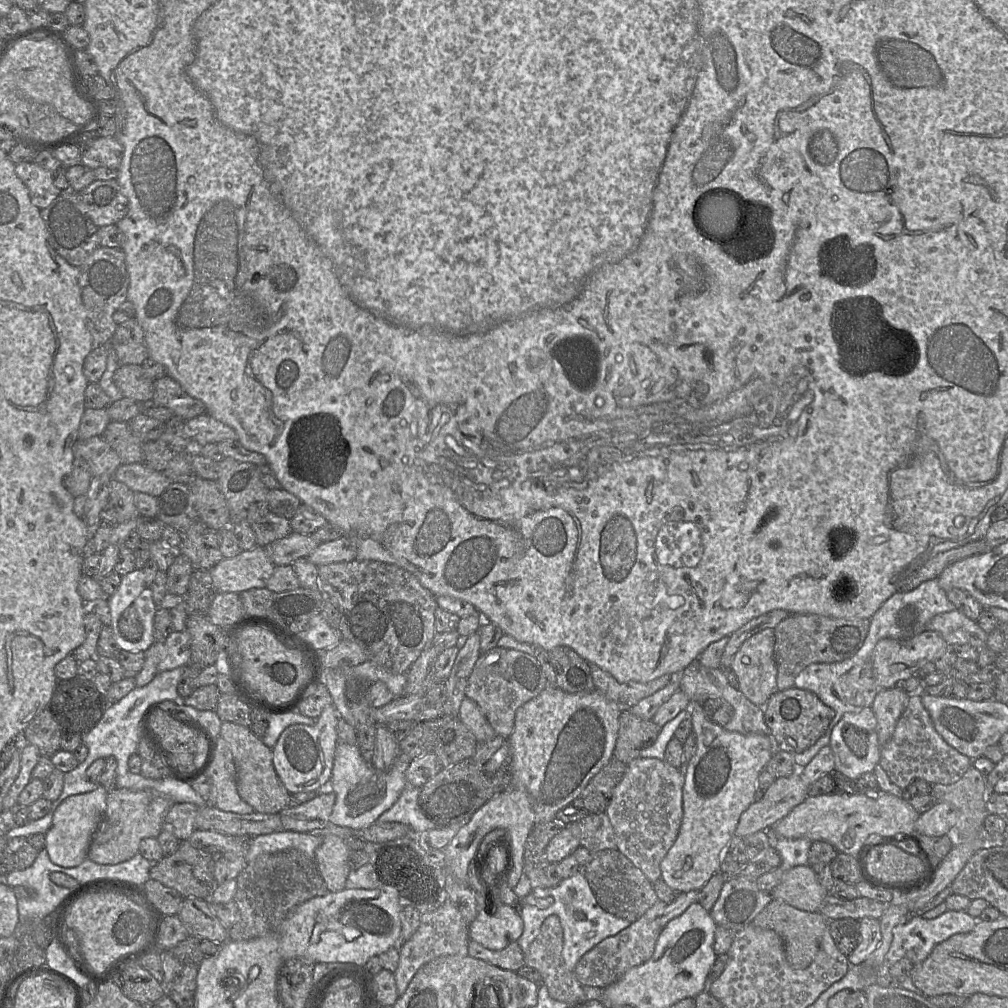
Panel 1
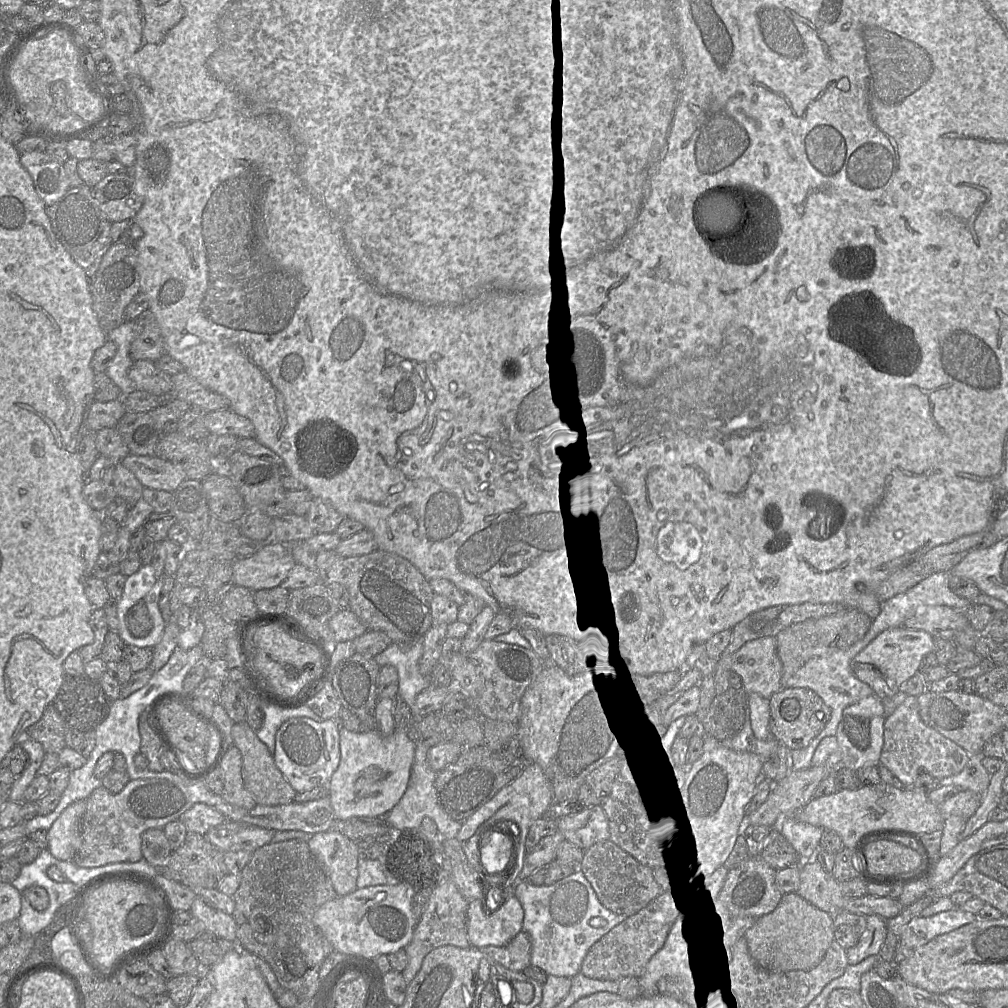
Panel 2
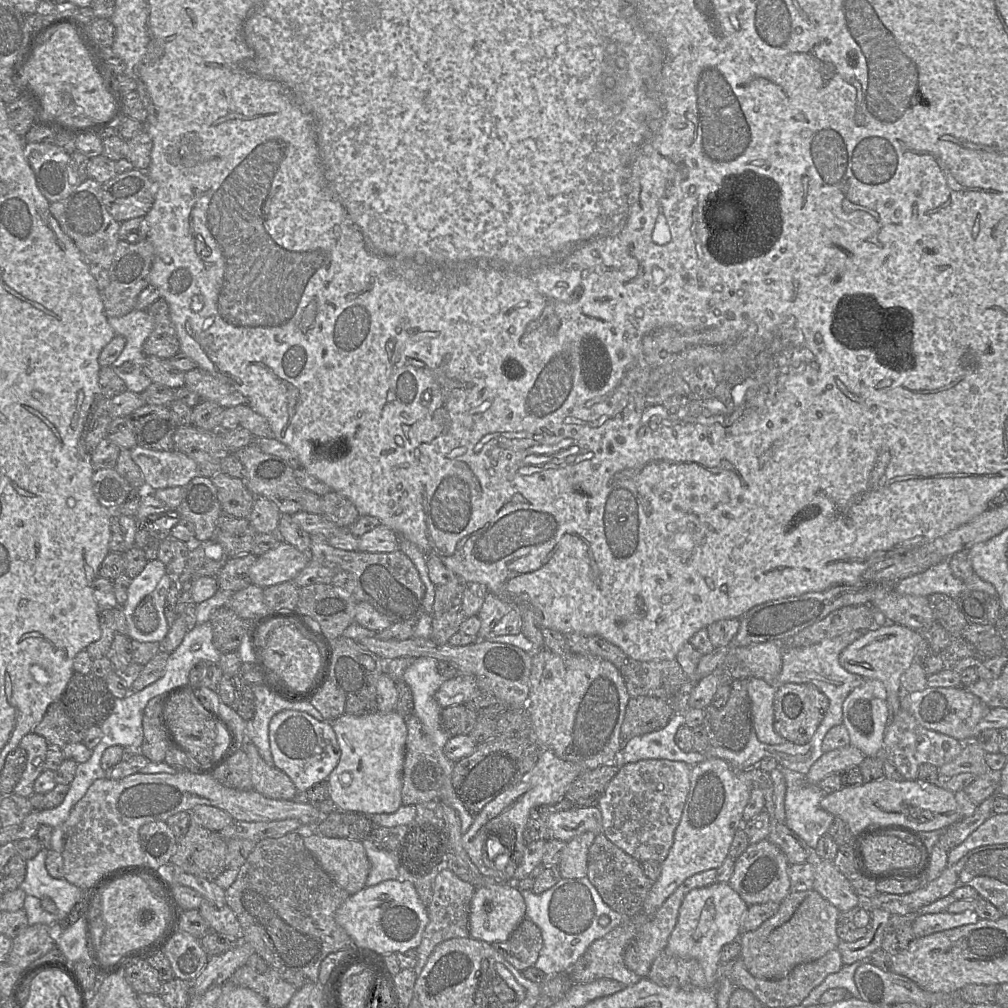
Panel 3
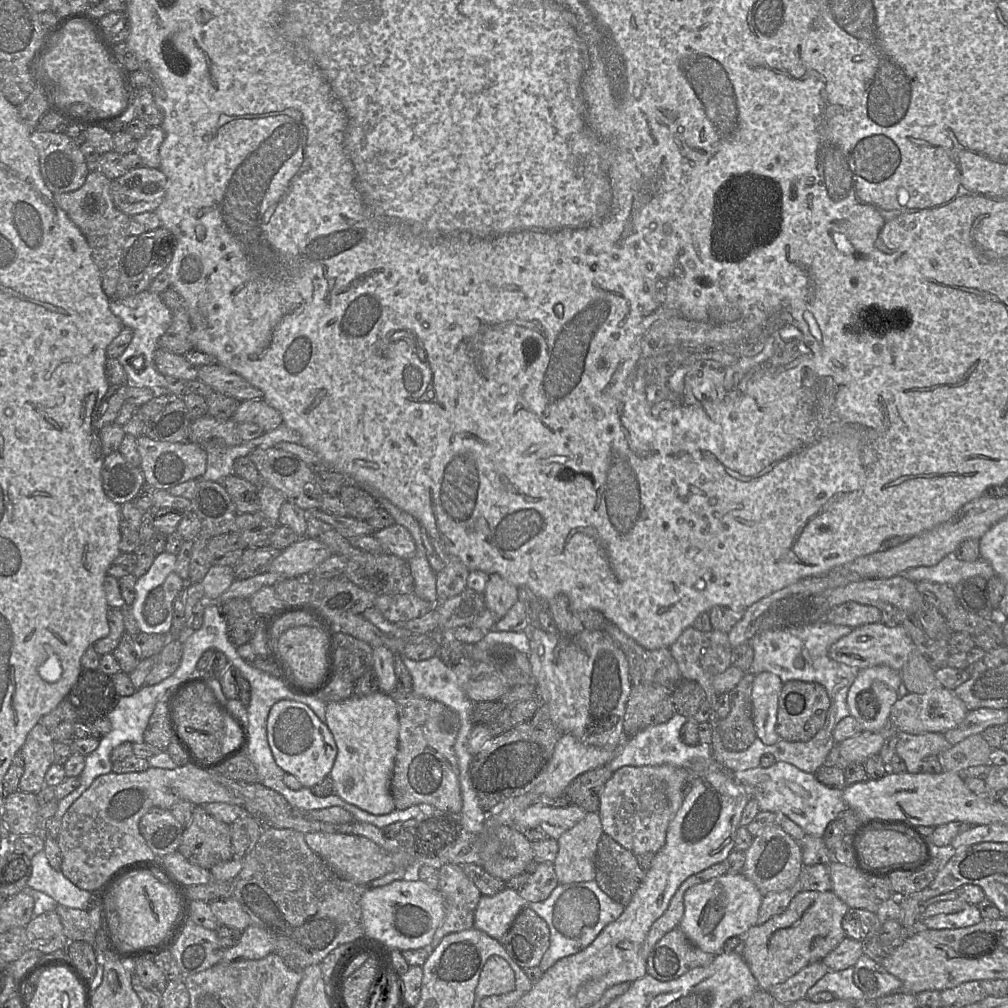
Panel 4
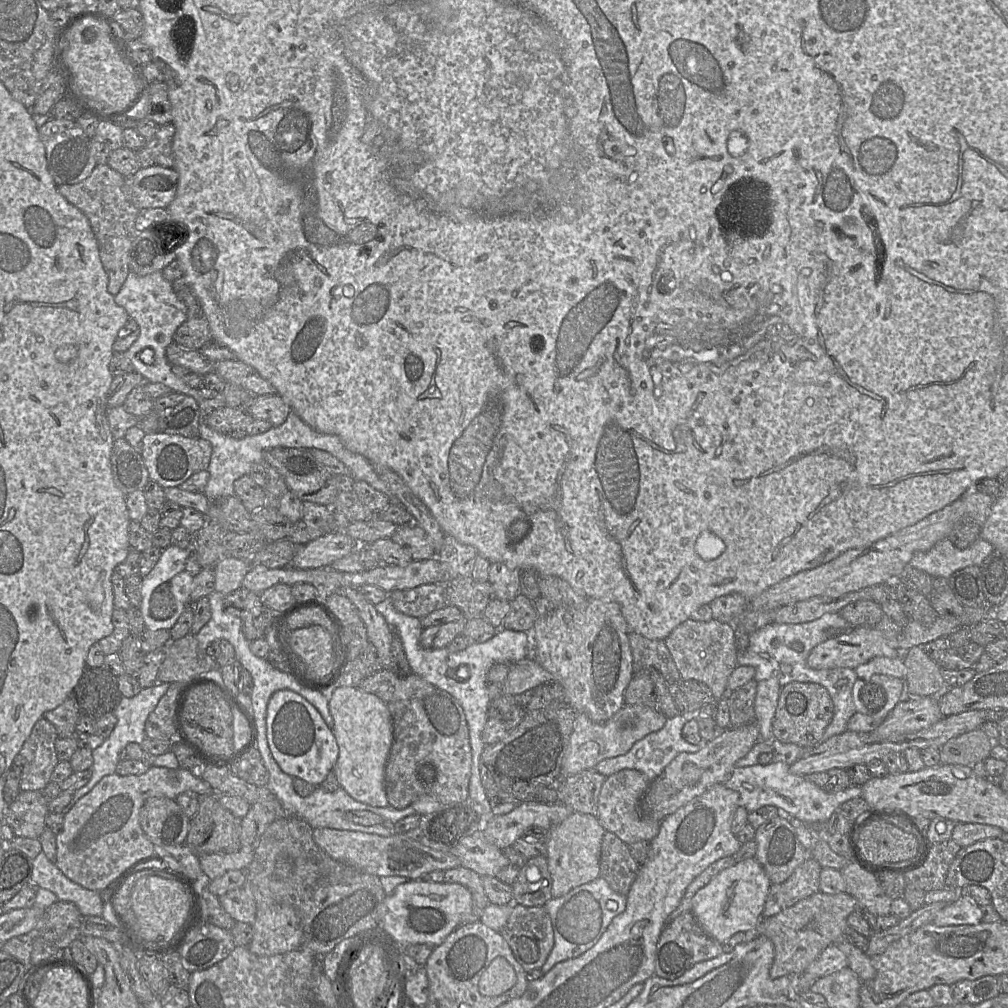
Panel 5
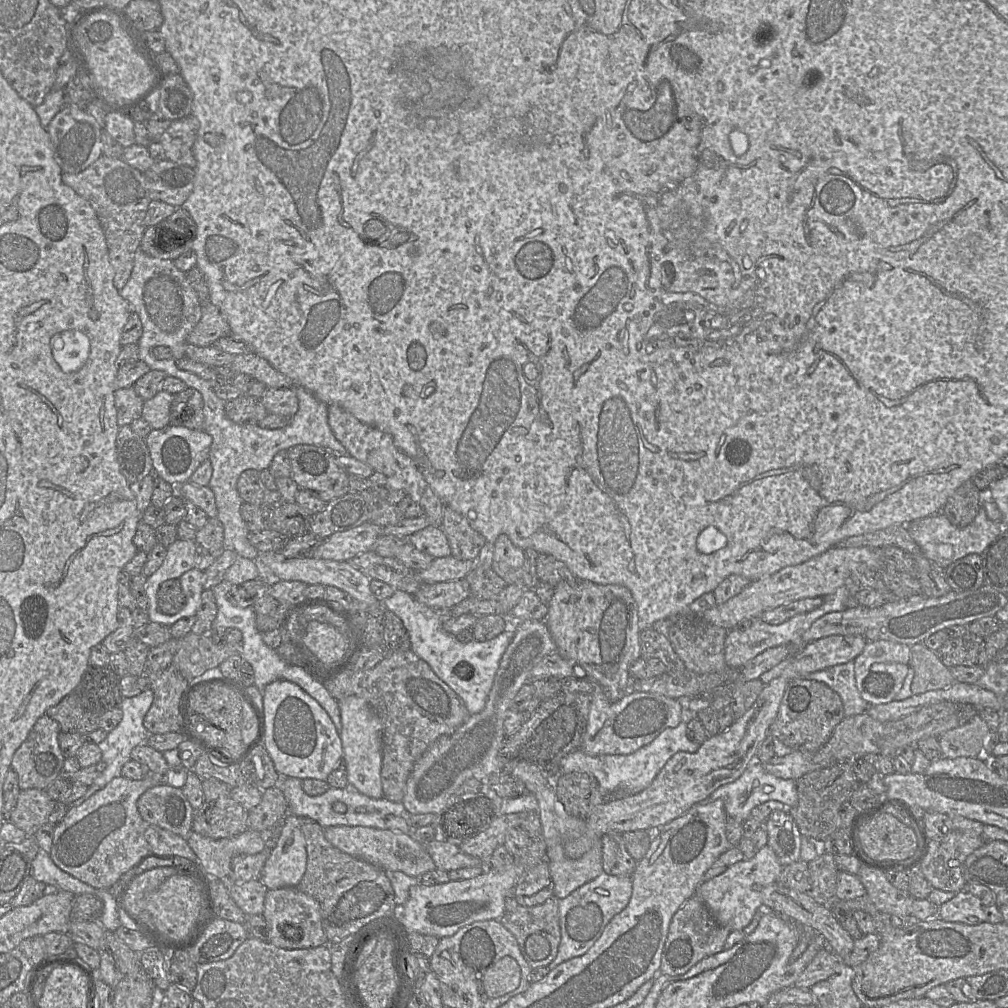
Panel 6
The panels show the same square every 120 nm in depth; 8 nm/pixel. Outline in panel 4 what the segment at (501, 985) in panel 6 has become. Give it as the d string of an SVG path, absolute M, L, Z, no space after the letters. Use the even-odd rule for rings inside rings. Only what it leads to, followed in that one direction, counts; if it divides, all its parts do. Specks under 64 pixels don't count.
M499 956L487 959L478 980L478 999L492 995L502 995L514 990L515 974L509 964Z

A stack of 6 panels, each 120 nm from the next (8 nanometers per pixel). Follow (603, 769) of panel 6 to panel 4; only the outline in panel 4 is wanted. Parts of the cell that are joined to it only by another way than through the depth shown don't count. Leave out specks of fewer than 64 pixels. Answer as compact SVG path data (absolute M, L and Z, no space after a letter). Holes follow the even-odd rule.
M675 712L667 722L642 729L628 739L625 739L620 751L609 763L606 764L606 766L612 772L623 766L640 767L670 764L676 767L682 767L693 760L712 758L710 744L697 743L695 745L687 745L680 740L679 730L687 719L688 718L684 715Z

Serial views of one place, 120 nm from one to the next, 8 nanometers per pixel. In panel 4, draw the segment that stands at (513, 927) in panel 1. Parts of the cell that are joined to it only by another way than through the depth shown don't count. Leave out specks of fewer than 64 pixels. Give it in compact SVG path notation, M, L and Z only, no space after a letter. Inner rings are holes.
M505 887L492 896L482 895L474 913L474 928L499 940L526 906L527 902L512 888Z

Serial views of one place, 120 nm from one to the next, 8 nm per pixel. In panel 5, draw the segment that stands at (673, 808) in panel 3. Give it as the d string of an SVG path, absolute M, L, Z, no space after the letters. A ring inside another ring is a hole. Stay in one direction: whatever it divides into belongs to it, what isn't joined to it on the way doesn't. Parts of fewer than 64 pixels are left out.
M623 769L608 776L600 790L597 819L605 831L614 833L627 845L642 840L651 842L659 833L661 821L644 817L639 808L650 783L651 780L642 772Z

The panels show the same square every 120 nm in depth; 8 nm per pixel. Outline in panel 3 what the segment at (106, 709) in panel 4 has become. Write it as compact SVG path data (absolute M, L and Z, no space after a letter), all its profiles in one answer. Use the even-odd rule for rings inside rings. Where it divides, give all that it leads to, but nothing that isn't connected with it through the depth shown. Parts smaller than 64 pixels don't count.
M92 672L74 673L60 701L71 723L90 729L101 727L111 715L116 697L109 690L105 678Z

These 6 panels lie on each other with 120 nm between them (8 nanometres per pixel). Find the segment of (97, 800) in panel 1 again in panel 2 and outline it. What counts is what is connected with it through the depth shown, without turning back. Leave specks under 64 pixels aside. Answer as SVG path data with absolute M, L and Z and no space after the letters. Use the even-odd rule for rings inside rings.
M86 800L73 802L64 809L47 831L47 849L56 859L73 859L79 847L80 822L85 810Z

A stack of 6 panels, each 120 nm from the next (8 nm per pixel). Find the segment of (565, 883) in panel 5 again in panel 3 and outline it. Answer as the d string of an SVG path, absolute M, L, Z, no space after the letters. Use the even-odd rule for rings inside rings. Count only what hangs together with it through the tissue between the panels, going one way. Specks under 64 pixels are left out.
M584 832L566 842L561 860L558 864L563 879L582 878L587 876L588 850L596 835Z

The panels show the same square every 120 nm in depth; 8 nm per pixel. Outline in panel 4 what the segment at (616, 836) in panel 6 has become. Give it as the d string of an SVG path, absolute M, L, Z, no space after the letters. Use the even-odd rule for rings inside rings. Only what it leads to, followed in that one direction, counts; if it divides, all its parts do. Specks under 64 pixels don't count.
M603 833L595 854L595 881L612 900L626 906L645 879L636 856Z

